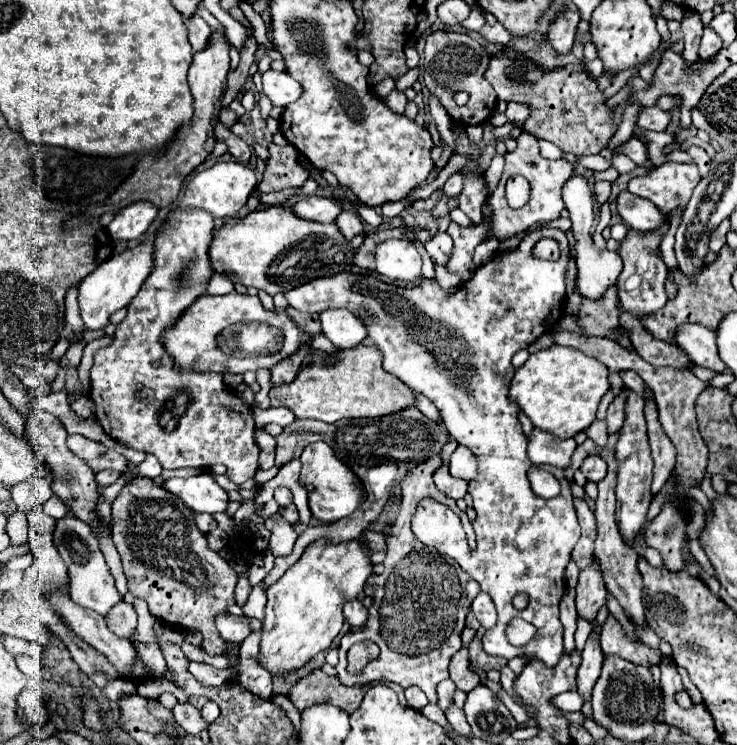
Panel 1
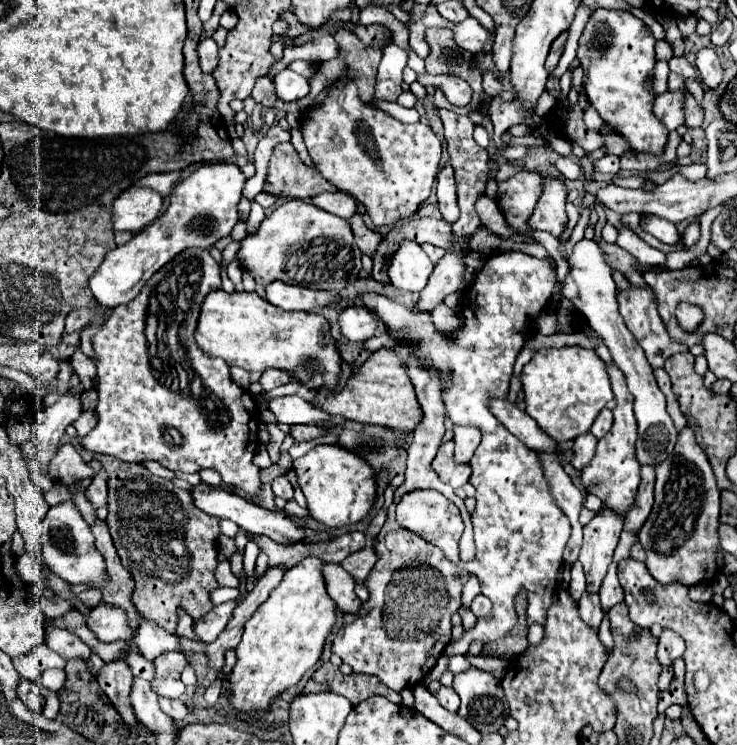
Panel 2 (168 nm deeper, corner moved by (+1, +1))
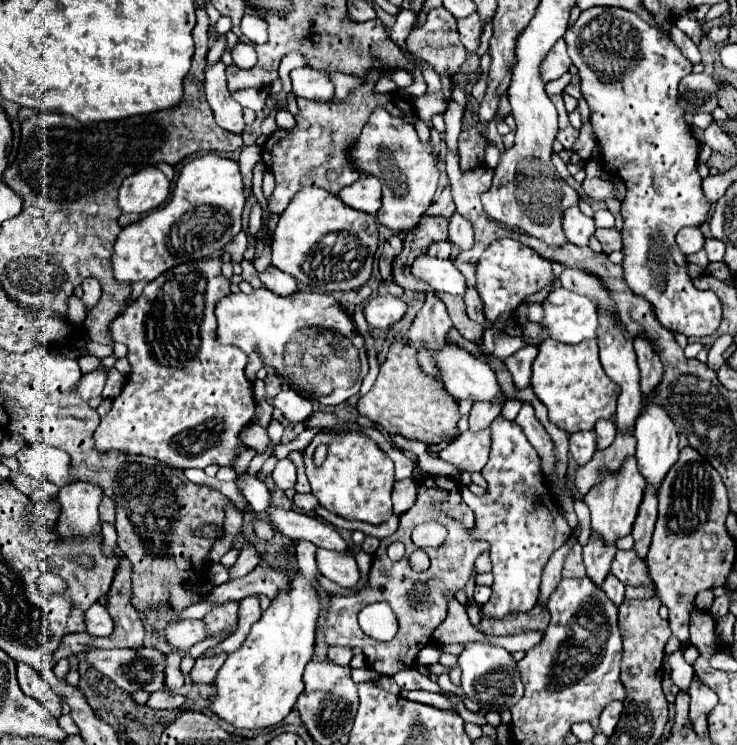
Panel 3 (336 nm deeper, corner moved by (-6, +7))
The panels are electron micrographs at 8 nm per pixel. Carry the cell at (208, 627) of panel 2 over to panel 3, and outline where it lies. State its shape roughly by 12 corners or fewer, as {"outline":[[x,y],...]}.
{"outline":[[183,619],[165,629],[177,649],[201,643],[205,621]]}

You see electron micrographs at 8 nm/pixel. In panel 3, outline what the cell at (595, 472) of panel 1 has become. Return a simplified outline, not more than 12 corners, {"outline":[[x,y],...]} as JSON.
{"outline":[[593,431],[569,437],[569,453],[579,465],[589,463],[597,441]]}

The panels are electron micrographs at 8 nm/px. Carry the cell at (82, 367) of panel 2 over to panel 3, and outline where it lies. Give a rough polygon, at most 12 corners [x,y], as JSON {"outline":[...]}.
{"outline":[[107,369],[103,397],[113,399],[119,395],[125,377],[115,369]]}

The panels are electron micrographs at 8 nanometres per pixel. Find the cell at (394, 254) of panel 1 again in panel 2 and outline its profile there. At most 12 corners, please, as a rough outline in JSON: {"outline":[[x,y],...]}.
{"outline":[[404,241],[388,265],[392,285],[422,291],[434,263]]}

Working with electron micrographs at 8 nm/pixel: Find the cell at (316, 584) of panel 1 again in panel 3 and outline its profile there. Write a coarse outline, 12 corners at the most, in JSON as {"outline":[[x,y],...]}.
{"outline":[[297,541],[291,585],[215,677],[211,711],[281,723],[315,655],[321,573]]}

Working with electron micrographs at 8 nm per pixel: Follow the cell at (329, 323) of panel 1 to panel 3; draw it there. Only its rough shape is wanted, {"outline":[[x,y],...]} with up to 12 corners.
{"outline":[[391,295],[371,299],[363,315],[375,329],[387,329],[407,305]]}

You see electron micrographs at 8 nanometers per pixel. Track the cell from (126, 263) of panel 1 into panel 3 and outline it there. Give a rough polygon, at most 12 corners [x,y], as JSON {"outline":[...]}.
{"outline":[[235,159],[183,165],[173,197],[125,227],[119,283],[217,255],[241,231]]}

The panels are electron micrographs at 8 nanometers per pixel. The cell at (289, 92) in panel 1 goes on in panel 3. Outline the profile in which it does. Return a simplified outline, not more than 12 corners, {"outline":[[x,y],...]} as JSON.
{"outline":[[313,67],[291,71],[295,97],[329,101],[333,83]]}

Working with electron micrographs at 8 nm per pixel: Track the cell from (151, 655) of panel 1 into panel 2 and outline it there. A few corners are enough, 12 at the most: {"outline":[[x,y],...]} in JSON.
{"outline":[[104,603],[86,625],[104,643],[130,639],[126,613]]}

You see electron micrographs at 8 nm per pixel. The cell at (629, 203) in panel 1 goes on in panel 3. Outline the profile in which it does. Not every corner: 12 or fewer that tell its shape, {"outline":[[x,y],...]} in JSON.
{"outline":[[697,227],[677,233],[679,249],[685,255],[703,249],[705,237]]}

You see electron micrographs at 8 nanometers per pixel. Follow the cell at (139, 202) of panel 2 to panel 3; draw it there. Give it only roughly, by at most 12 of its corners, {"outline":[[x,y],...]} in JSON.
{"outline":[[157,167],[127,177],[119,189],[121,213],[149,213],[169,195]]}

